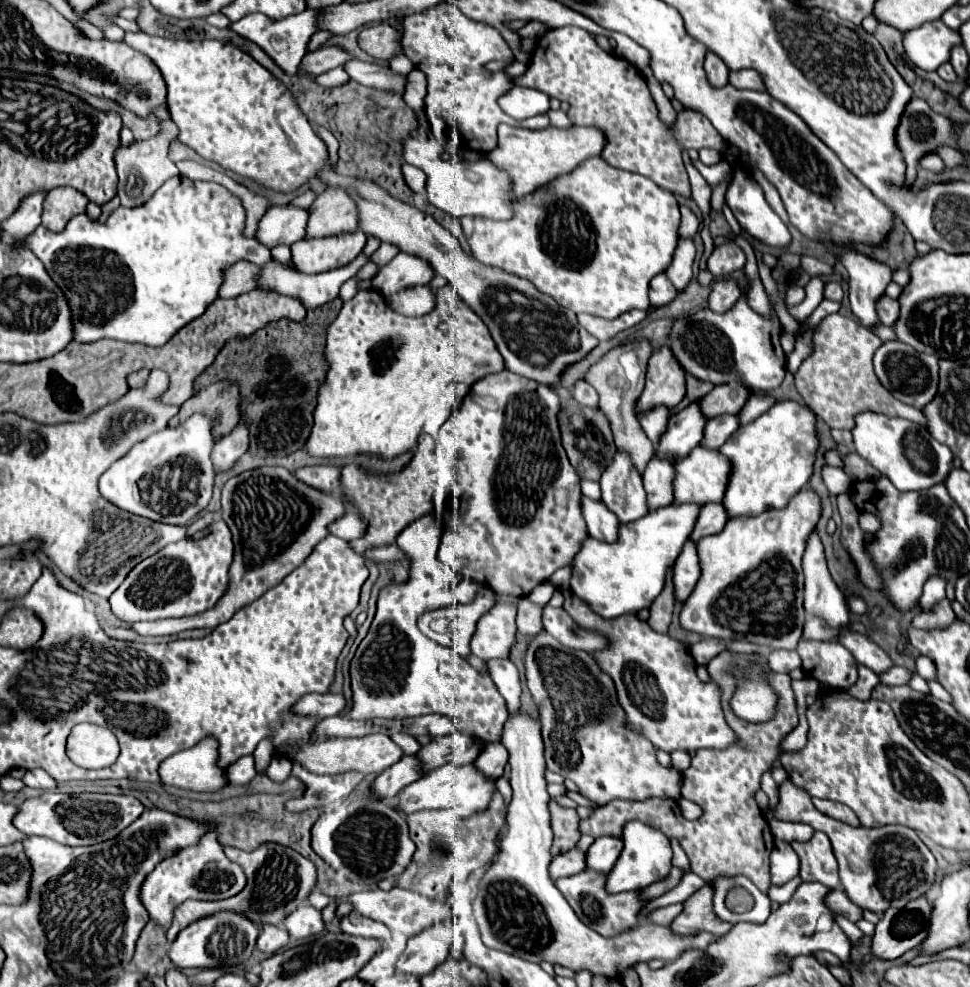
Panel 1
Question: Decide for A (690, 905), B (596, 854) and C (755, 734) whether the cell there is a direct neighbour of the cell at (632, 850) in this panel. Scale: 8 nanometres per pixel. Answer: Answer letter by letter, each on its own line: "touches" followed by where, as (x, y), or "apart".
A: apart
B: touches (618, 856)
C: touches (646, 824)

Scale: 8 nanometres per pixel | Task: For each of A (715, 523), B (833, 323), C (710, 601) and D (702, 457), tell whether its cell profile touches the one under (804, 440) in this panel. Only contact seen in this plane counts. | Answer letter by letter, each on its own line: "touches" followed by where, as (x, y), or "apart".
A: touches (725, 509)
B: touches (810, 408)
C: touches (770, 509)
D: touches (729, 472)

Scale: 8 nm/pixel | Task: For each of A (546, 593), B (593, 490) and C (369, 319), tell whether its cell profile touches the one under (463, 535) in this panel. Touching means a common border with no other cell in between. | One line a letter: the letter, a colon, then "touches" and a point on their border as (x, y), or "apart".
A: touches (536, 586)
B: touches (580, 487)
C: touches (482, 377)

